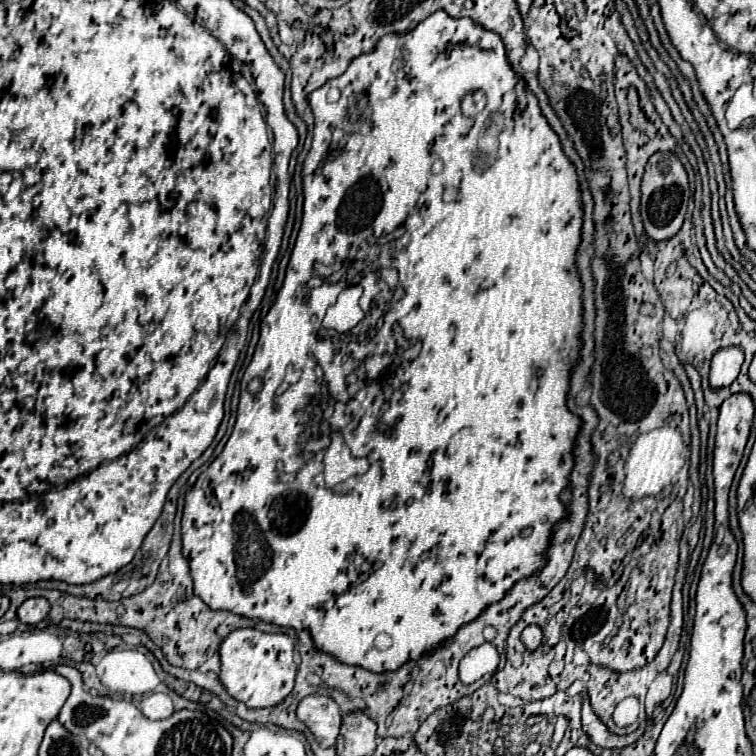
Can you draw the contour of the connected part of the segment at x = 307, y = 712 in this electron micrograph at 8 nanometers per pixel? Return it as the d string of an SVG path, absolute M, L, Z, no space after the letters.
M309 695L297 705L297 717L311 729L319 745L333 747L339 735L341 711L327 695Z

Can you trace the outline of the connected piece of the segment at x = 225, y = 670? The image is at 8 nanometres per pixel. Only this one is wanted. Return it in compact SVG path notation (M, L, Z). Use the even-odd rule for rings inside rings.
M235 629L219 645L221 659L219 681L231 697L243 701L247 707L261 709L279 705L293 689L297 663L295 663L297 637L285 633L263 633L257 629Z

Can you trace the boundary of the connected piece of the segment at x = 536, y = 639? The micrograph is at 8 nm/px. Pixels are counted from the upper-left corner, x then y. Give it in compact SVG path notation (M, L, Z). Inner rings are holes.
M527 625L527 627L523 629L523 633L521 633L521 639L523 639L523 643L525 643L525 647L527 647L529 651L533 651L533 649L539 647L541 637L543 637L543 631L541 631L537 625Z

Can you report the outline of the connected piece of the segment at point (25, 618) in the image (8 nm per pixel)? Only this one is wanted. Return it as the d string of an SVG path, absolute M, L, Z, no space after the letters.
M33 597L27 599L19 609L17 609L17 617L21 623L27 625L37 625L39 621L43 621L49 613L49 601L43 597Z

